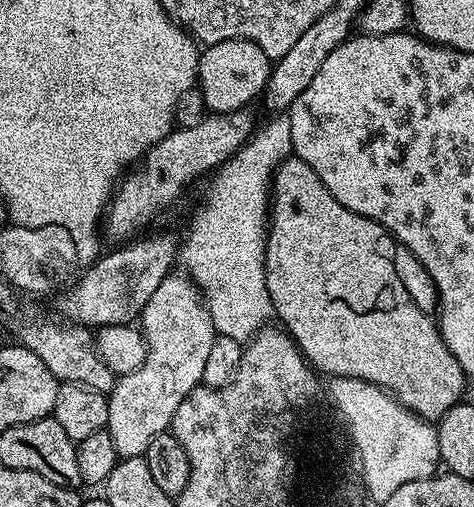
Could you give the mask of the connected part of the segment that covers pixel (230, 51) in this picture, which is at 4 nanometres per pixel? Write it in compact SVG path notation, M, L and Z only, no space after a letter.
M244 38L221 40L221 44L206 47L199 56L197 71L197 89L203 94L208 111L213 114L231 114L234 110L248 107L251 101L258 99L267 86L267 77L271 75L272 59Z

